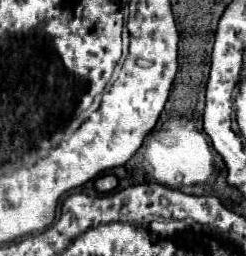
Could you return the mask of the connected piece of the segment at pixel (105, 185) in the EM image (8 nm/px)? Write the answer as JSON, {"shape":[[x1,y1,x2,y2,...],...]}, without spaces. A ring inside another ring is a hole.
{"shape":[[101,174,94,179,94,185,96,185,96,189,98,189,100,193,110,193,110,191,116,189,118,179,112,174]]}

